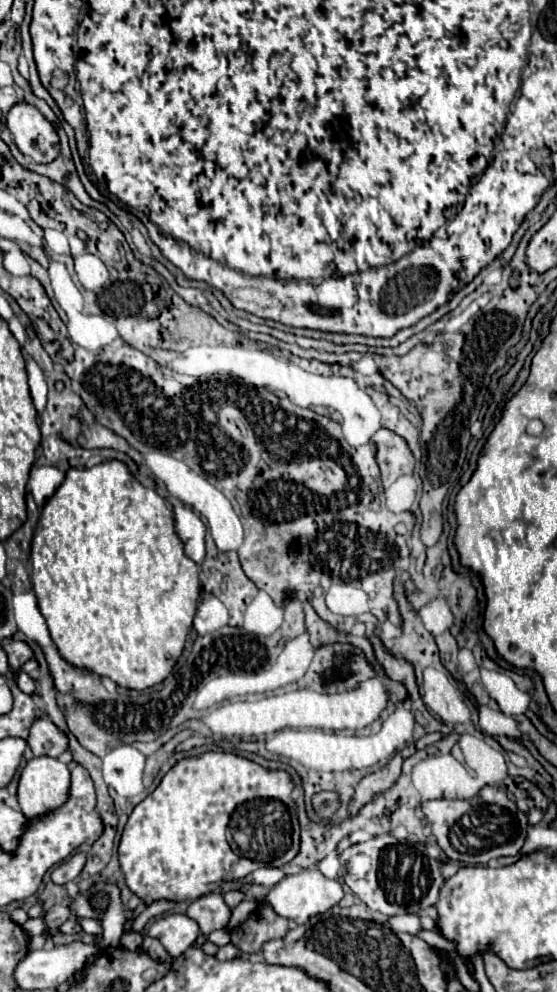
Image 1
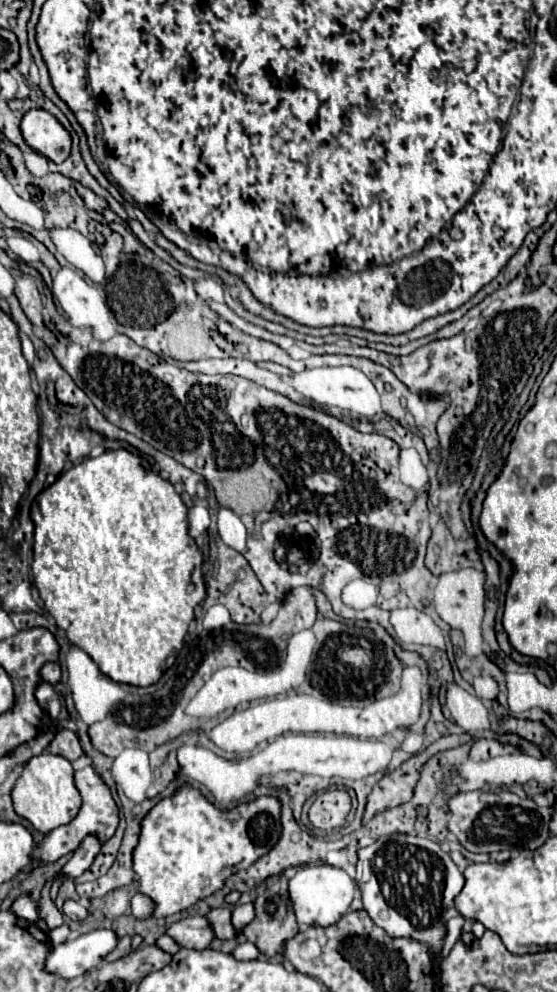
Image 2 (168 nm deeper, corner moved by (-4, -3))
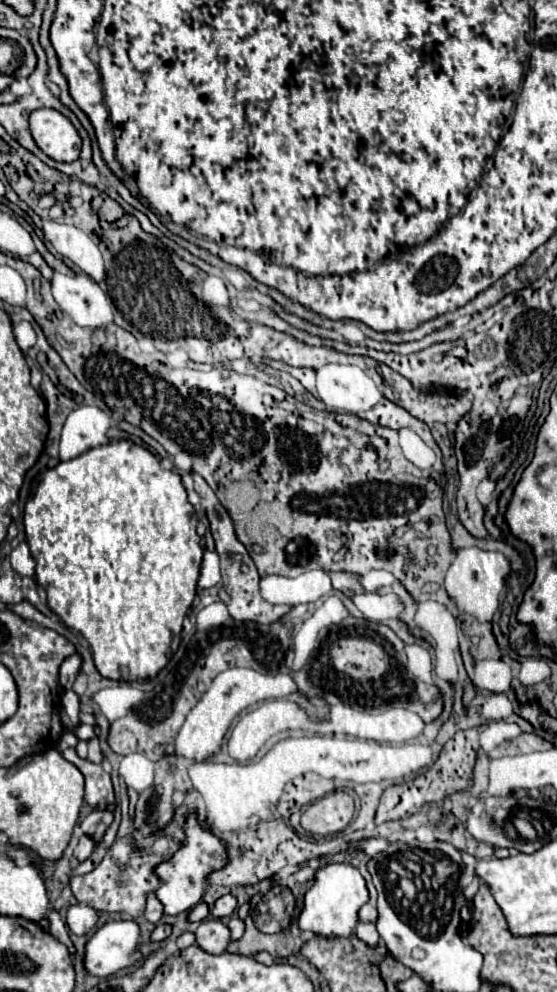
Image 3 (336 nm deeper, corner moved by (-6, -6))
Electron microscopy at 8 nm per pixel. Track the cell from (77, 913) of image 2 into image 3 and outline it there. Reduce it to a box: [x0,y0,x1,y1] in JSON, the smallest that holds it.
[68,905,98,935]

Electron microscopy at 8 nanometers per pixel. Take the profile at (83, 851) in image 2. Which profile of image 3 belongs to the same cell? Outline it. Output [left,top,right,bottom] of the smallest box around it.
[78,809,112,843]

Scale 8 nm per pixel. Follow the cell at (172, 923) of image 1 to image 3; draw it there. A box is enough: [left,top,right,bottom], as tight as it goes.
[196,919,230,953]

